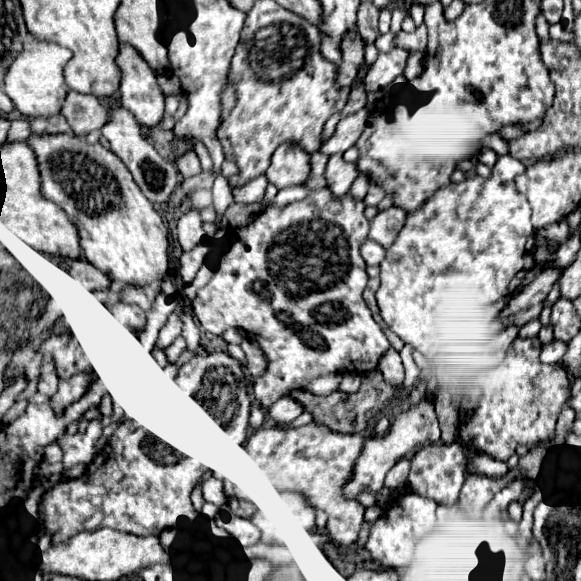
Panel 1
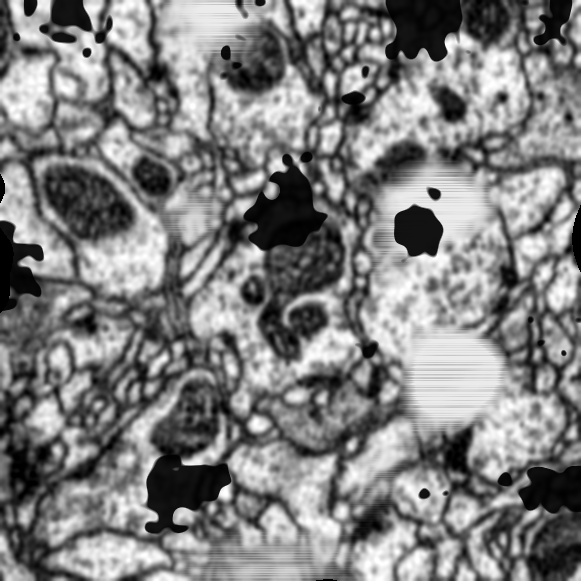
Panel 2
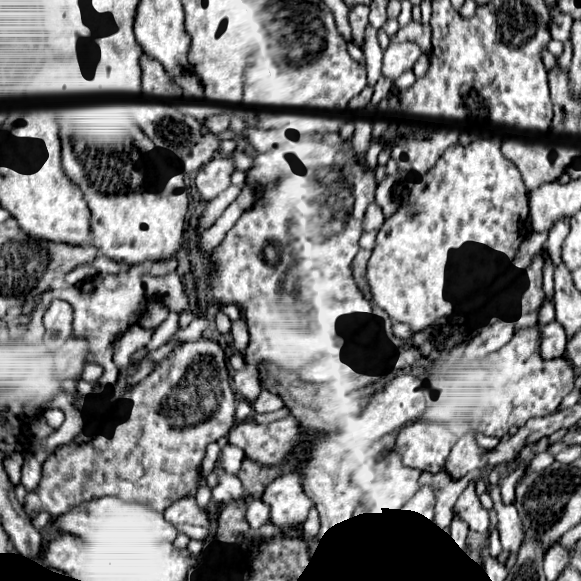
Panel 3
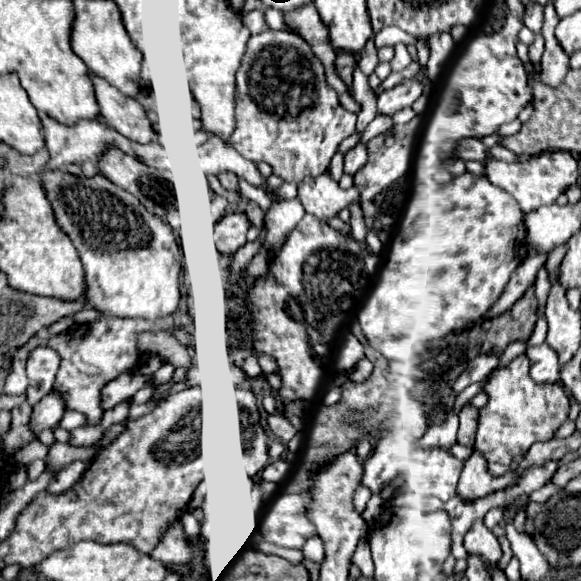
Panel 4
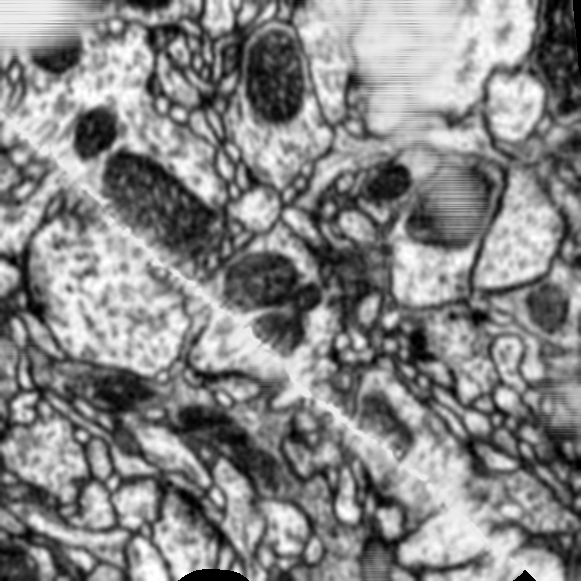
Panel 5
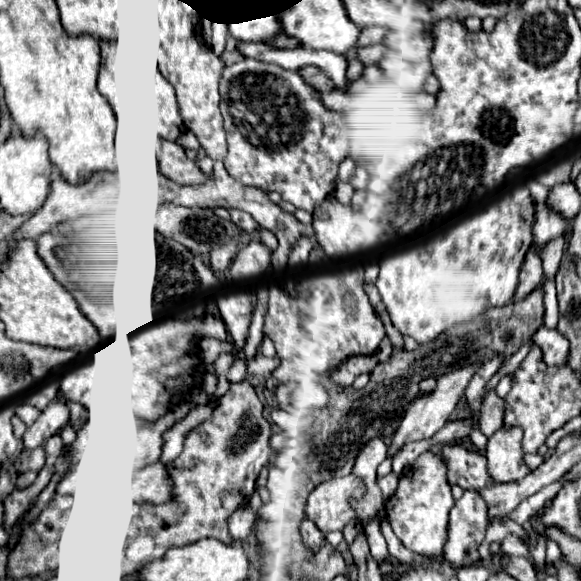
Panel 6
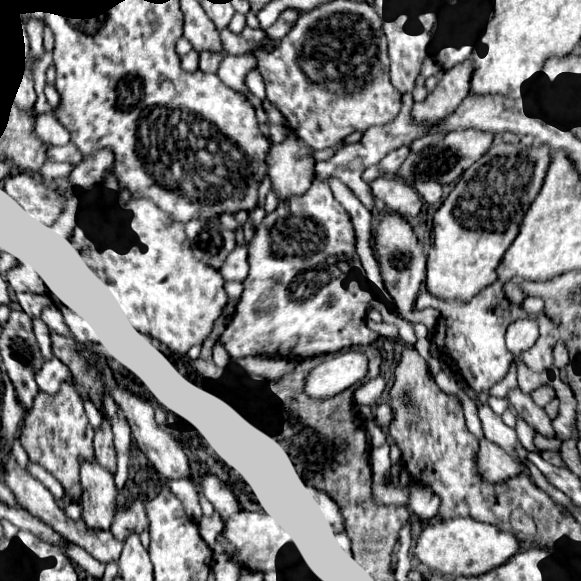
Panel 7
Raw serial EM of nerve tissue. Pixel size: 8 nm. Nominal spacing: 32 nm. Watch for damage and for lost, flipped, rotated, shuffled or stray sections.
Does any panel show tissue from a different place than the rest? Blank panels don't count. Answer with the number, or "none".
none

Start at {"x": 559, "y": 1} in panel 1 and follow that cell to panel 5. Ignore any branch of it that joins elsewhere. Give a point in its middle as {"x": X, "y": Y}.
{"x": 5, "y": 57}

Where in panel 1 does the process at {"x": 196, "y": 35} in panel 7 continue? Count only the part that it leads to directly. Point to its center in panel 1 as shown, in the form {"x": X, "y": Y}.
{"x": 387, "y": 67}

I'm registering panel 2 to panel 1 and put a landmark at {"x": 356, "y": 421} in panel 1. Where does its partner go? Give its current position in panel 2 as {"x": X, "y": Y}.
{"x": 326, "y": 435}

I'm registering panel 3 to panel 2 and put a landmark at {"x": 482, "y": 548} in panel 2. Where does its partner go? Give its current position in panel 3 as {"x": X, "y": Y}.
{"x": 474, "y": 499}

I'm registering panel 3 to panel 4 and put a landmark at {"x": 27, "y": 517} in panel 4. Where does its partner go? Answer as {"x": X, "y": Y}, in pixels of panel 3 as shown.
{"x": 53, "y": 468}

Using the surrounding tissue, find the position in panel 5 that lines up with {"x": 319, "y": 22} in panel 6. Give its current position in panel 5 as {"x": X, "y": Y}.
{"x": 219, "y": 6}

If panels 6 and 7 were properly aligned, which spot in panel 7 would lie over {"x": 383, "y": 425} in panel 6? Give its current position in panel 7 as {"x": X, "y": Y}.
{"x": 206, "y": 461}

